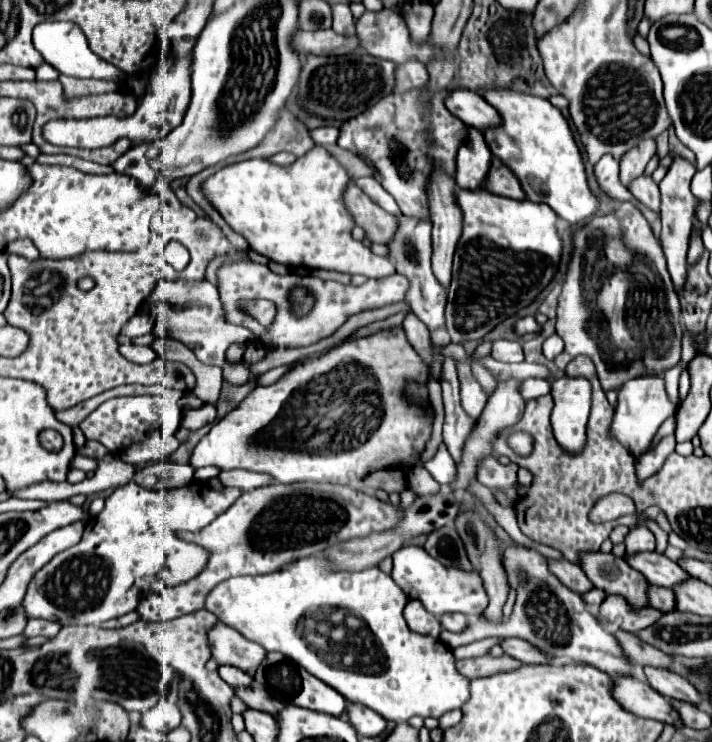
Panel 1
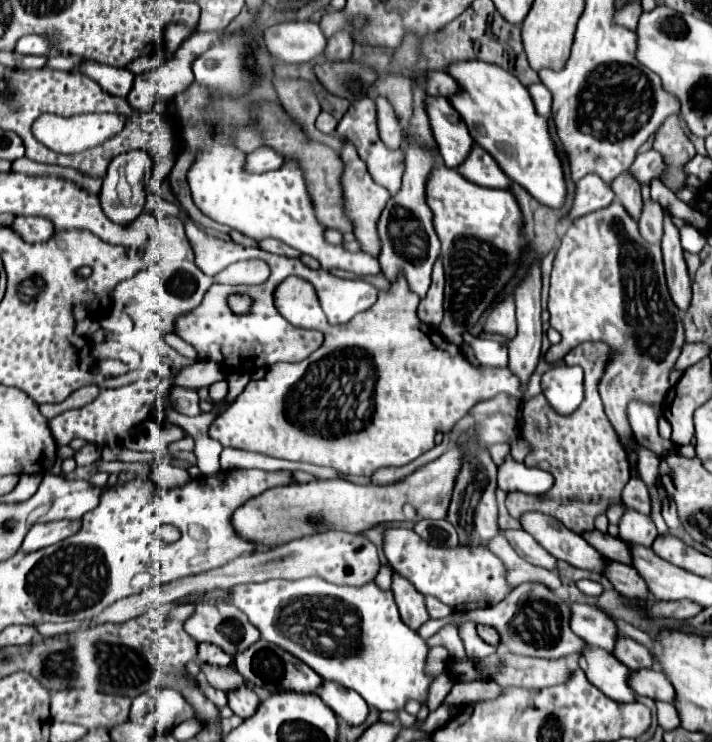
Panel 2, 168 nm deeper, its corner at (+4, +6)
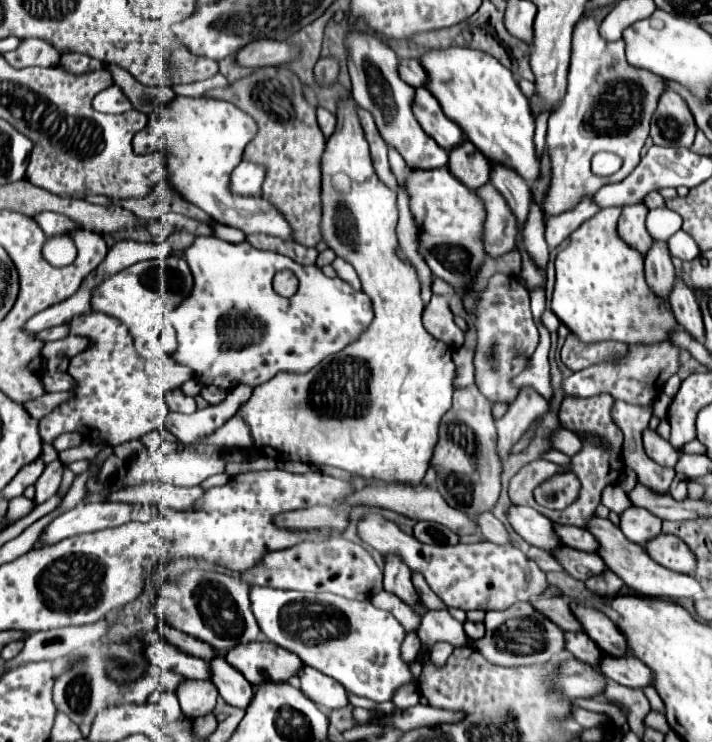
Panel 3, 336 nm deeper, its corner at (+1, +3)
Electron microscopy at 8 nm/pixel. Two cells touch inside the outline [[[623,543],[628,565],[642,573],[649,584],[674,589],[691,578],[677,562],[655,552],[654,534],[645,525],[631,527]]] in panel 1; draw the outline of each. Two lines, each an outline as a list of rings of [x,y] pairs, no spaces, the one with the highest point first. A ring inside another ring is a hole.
[[[645,525],[633,526],[624,542],[626,555],[655,551],[655,537]]]
[[[655,551],[625,555],[625,559],[632,569],[642,573],[653,586],[674,589],[677,584],[691,578],[687,570],[681,568],[677,562]]]

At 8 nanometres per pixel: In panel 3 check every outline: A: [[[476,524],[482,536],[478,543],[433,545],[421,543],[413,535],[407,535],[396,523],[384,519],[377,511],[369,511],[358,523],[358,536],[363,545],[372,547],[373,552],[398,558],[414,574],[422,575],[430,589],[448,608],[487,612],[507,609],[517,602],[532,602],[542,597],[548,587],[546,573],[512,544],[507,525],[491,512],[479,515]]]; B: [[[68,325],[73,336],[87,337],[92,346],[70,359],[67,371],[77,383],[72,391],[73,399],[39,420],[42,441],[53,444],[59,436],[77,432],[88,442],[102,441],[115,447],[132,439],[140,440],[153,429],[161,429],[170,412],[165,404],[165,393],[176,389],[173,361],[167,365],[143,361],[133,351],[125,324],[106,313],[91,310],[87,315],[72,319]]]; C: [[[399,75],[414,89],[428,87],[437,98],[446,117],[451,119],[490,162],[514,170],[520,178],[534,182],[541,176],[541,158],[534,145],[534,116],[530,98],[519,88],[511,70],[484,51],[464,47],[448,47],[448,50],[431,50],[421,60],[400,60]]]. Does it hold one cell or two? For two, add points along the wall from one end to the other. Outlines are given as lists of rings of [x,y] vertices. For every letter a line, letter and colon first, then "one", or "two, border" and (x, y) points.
A: two, border (482, 540), (489, 540), (497, 544), (512, 544)
B: one
C: two, border (420, 60), (422, 66), (429, 74), (427, 86)

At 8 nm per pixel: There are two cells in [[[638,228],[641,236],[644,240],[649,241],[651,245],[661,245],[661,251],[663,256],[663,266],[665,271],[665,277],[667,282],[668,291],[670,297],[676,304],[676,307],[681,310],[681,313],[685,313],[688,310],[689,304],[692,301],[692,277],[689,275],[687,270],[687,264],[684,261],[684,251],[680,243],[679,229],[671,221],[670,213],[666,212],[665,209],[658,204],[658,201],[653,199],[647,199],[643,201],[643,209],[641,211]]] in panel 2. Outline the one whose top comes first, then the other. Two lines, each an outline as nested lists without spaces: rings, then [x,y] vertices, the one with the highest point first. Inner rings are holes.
[[[647,199],[643,201],[638,228],[644,240],[651,245],[661,245],[664,234],[663,224],[666,210],[658,204],[658,201]]]
[[[668,212],[665,213],[663,229],[661,251],[667,287],[674,304],[683,314],[687,312],[692,301],[692,277],[684,261],[685,252],[680,243],[679,229],[671,221],[671,215]]]

